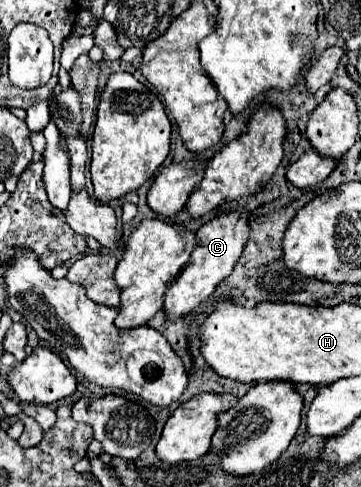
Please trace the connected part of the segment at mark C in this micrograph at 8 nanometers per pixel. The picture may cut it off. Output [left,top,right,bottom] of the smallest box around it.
[163,211,249,321]

